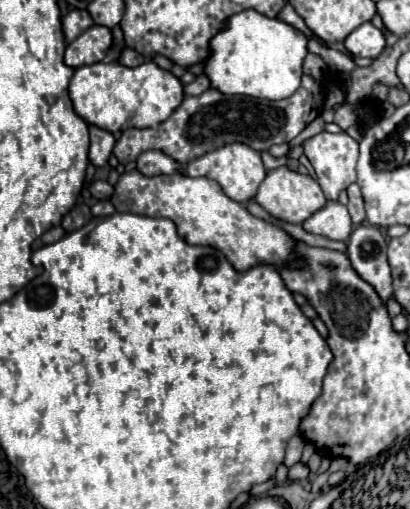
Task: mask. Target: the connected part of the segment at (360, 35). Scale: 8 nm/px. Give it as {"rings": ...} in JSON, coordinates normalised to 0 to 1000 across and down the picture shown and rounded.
{"rings":[[[888,43],[859,67],[844,71],[839,94],[859,110],[917,114],[937,94],[937,71],[917,51],[907,51],[907,43]]]}

